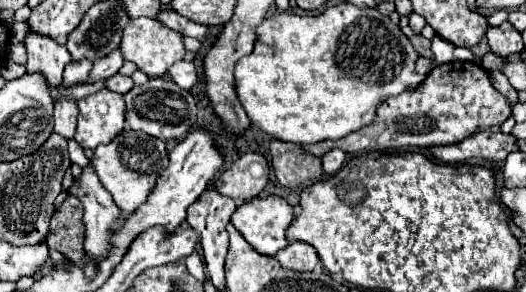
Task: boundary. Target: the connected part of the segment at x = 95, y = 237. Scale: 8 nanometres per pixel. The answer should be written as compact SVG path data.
M92 165L82 169L82 175L74 179L72 187L68 189L68 195L74 195L84 205L84 251L92 257L104 255L110 247L108 241L118 223L120 209L96 179L96 171L92 171Z

